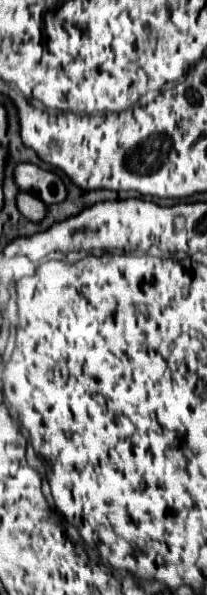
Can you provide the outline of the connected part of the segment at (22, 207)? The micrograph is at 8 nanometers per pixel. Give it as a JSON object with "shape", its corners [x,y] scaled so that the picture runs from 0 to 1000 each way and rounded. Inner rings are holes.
{"shape":[[[130,323],[82,326],[82,350],[130,370],[159,370],[159,373],[188,373],[217,363],[217,343]]]}

